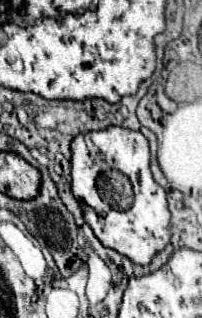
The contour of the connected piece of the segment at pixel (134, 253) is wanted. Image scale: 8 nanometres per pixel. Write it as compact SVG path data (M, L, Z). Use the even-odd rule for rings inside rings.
M107 128L101 132L79 134L71 142L71 186L81 204L83 216L99 242L123 256L133 264L147 266L171 240L171 214L167 208L165 190L153 180L149 170L149 144L141 132L129 128Z

